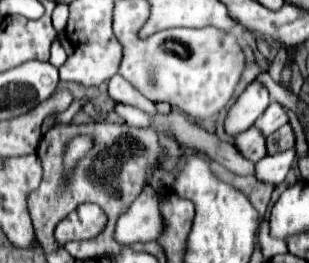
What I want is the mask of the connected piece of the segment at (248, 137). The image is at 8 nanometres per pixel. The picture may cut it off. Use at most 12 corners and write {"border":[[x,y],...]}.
{"border":[[252,126],[234,138],[236,150],[250,162],[266,156],[264,136]]}

